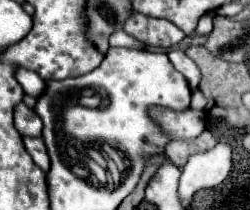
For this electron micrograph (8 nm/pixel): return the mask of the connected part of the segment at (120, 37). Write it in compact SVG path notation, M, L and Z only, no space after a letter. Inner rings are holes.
M118 30L110 36L110 46L126 46L126 48L134 48L134 50L142 50L142 42L132 38L130 34L126 34L124 30Z

